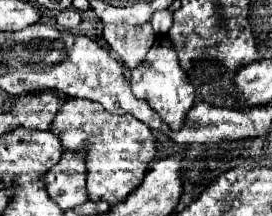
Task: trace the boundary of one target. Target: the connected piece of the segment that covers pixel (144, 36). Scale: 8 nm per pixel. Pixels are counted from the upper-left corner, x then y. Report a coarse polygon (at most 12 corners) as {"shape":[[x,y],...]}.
{"shape":[[150,22],[106,24],[103,37],[130,68],[156,42]]}

